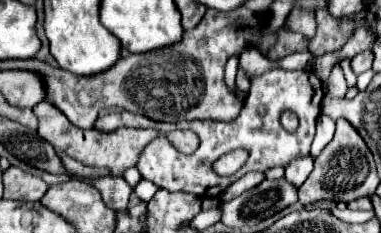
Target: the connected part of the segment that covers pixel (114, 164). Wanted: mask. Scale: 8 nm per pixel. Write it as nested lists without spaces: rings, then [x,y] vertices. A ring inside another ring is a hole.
[[[42,101],[38,103],[38,107],[34,107],[36,117],[40,119],[38,125],[38,135],[42,135],[42,139],[46,139],[48,143],[54,143],[56,149],[64,149],[70,157],[78,159],[84,165],[92,165],[92,167],[108,167],[110,175],[122,175],[128,167],[134,167],[138,163],[140,151],[156,139],[158,131],[154,129],[116,129],[112,133],[102,133],[98,129],[78,129],[74,127],[66,115],[54,107],[50,101]]]

